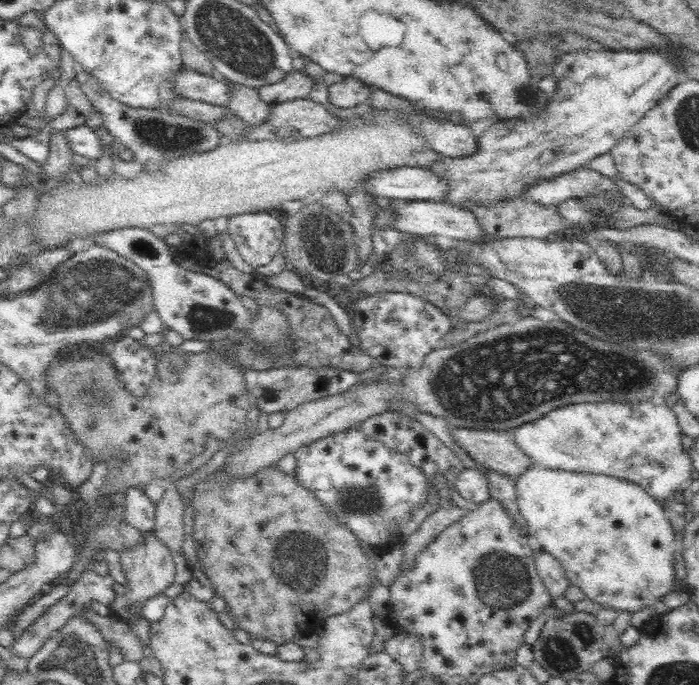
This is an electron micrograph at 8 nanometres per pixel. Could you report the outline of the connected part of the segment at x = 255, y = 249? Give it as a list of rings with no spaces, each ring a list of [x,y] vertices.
[[[250,213],[228,220],[227,233],[244,262],[252,268],[266,266],[282,249],[283,230],[279,214]]]

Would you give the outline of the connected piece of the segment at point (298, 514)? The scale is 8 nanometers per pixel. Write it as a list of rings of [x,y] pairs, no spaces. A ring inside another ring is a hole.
[[[274,465],[268,467],[263,472],[255,474],[251,479],[239,480],[235,484],[228,485],[224,489],[224,485],[220,485],[220,481],[214,481],[214,472],[207,476],[206,479],[200,481],[196,485],[194,491],[192,505],[195,511],[195,523],[193,525],[197,550],[197,559],[204,569],[208,579],[211,580],[216,590],[216,595],[225,598],[227,602],[227,610],[231,611],[241,628],[249,633],[249,636],[259,639],[269,639],[278,645],[295,641],[299,636],[307,635],[316,631],[325,619],[334,615],[348,612],[352,608],[360,605],[371,596],[373,590],[378,586],[378,572],[376,564],[378,564],[377,554],[372,548],[363,546],[354,537],[354,534],[344,525],[340,525],[338,521],[326,512],[324,506],[308,489],[302,489],[296,485],[296,479],[293,475],[286,476],[274,469]]]

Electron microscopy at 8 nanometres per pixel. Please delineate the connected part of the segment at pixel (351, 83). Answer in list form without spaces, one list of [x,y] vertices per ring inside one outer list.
[[[356,75],[345,76],[342,82],[336,82],[329,87],[329,101],[338,107],[350,108],[370,103],[372,96],[373,87]]]

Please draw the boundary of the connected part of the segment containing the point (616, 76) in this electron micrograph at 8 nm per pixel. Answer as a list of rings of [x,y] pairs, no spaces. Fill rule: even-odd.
[[[606,49],[586,54],[568,54],[556,66],[556,90],[549,94],[544,106],[536,110],[537,114],[516,116],[515,118],[493,121],[490,129],[479,140],[479,149],[465,159],[445,158],[442,164],[433,169],[450,179],[452,198],[450,202],[460,204],[463,199],[475,193],[488,203],[495,199],[508,199],[523,192],[522,188],[540,178],[558,176],[572,172],[579,167],[588,166],[594,158],[610,154],[628,130],[631,130],[667,93],[677,85],[679,71],[659,52],[616,52]]]

